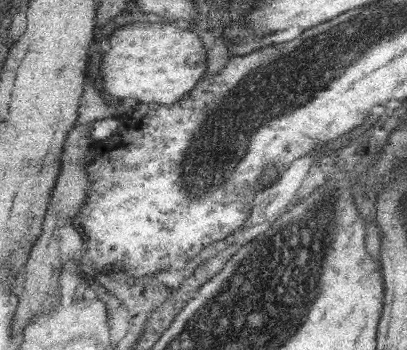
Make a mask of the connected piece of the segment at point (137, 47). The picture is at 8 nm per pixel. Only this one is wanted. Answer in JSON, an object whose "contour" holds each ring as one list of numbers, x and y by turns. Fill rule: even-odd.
{"contour":[[150,19,122,26,110,42,112,50,102,60,102,78,104,90,112,96,133,98,138,103,177,105,206,74,209,46,193,30,167,20]]}

